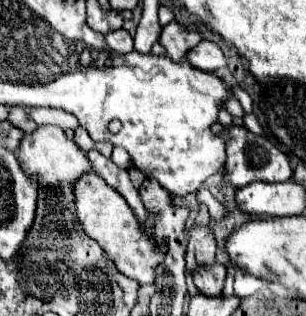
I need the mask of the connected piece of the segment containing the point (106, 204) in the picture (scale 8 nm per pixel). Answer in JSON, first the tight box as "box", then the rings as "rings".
{"box":[74,171,166,285],"rings":[[[94,171],[84,173],[74,183],[74,203],[76,203],[76,217],[84,229],[84,233],[94,239],[104,253],[110,257],[110,261],[116,265],[120,273],[126,277],[136,279],[140,285],[148,285],[154,281],[154,269],[164,259],[166,249],[158,249],[148,235],[140,229],[132,209],[126,205],[122,195],[106,185],[102,177],[98,177]]]}

